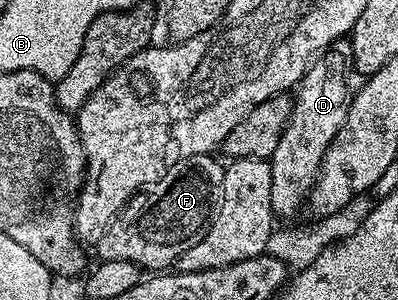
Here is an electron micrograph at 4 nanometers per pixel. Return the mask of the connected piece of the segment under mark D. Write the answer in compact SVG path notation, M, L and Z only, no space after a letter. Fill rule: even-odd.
M345 38L335 40L326 51L321 52L308 67L308 73L300 79L294 92L288 125L270 157L270 206L273 217L292 216L299 208L305 207L326 150L330 142L334 142L338 130L342 130L342 122L346 122L350 103L348 72L352 71L352 42Z

